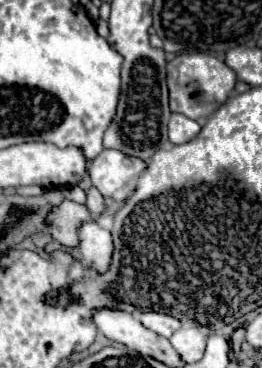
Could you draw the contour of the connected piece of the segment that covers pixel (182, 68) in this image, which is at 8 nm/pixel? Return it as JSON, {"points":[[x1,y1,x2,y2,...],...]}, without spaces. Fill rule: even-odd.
{"points":[[180,53,168,63,166,83,170,91,170,109,198,121,224,105,236,85,236,73,224,61,208,53]]}

